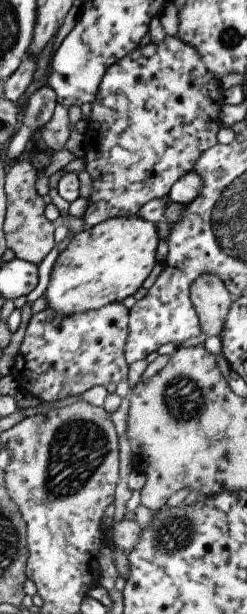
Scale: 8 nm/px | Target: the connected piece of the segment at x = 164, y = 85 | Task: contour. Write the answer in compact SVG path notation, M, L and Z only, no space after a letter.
M166 35L161 42L151 42L141 47L138 46L130 53L122 56L117 62L114 62L101 77L98 84L97 92L95 93L93 102L91 103L90 114L87 118L87 128L85 136L87 141L86 151L84 153L84 170L89 174L92 180L91 193L86 200L85 212L81 215L81 220L84 220L85 228L91 228L104 220L115 217L128 217L138 214L138 210L150 200L166 197L171 185L192 170L196 160L201 156L204 150L216 143L215 134L222 126L219 121L219 110L222 106L222 93L219 78L211 74L201 61L201 57L197 51L194 51L192 46L186 45L177 35Z

